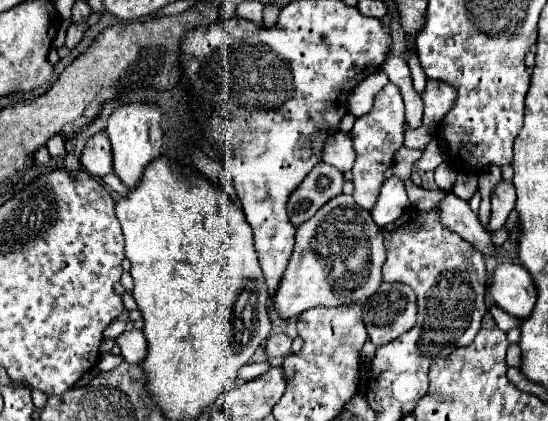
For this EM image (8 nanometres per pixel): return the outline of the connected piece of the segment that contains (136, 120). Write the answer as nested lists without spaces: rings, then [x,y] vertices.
[[[129,102],[113,108],[107,124],[107,134],[113,146],[113,170],[127,184],[137,186],[141,174],[163,152],[163,110],[155,102]]]

